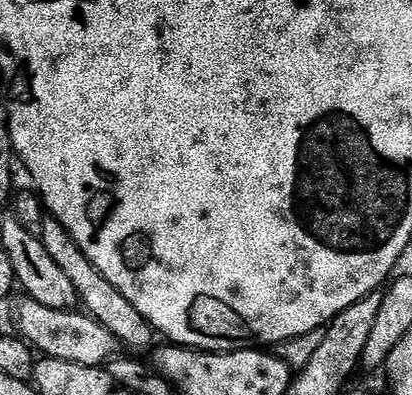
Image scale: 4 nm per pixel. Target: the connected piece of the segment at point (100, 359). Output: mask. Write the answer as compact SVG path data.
M28 298L21 300L18 307L18 327L21 338L25 339L35 352L41 353L47 359L72 361L72 365L92 365L101 367L119 354L120 344L104 325L100 325L91 315L78 309L57 311L48 309L48 305L40 305L40 301Z

